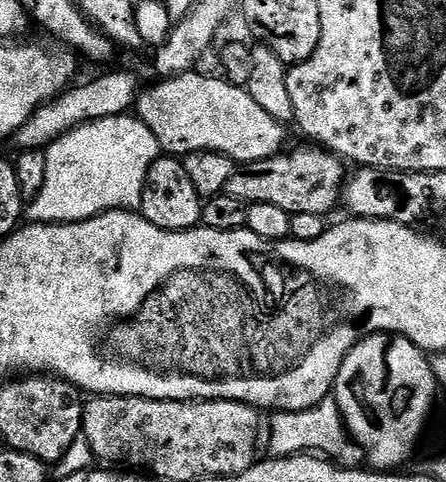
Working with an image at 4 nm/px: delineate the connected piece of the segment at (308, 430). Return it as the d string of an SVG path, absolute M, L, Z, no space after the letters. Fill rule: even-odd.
M328 397L316 407L304 411L281 411L272 416L269 419L269 447L271 443L272 456L290 457L303 452L318 453L328 460L342 461L347 465L354 464L354 459L364 458L359 444L351 438L334 398Z

